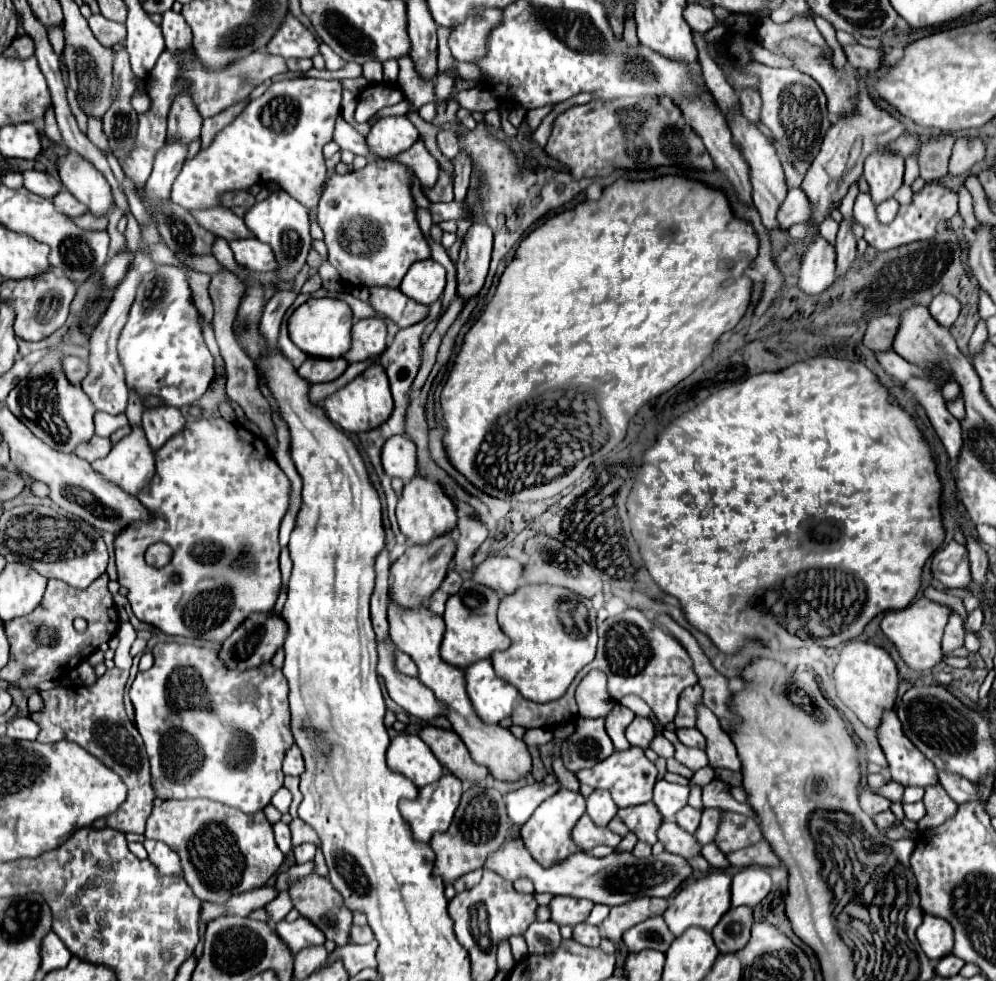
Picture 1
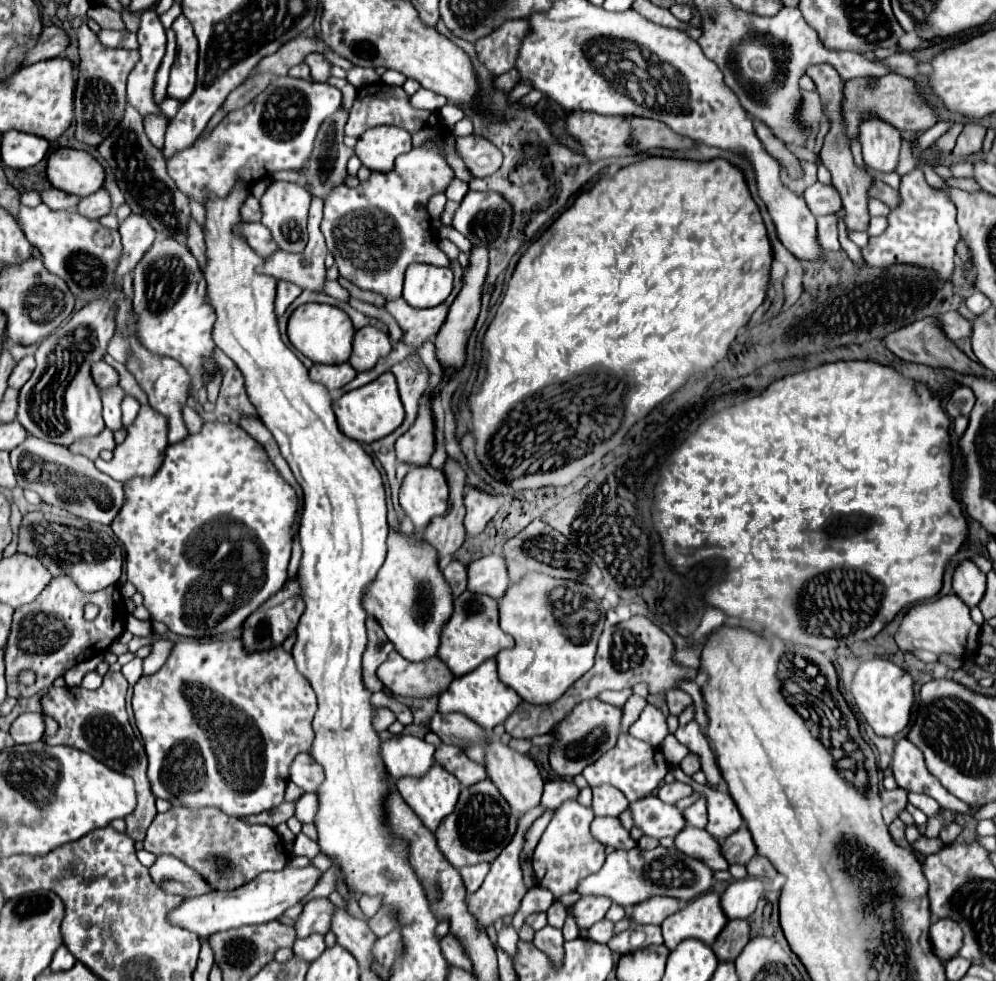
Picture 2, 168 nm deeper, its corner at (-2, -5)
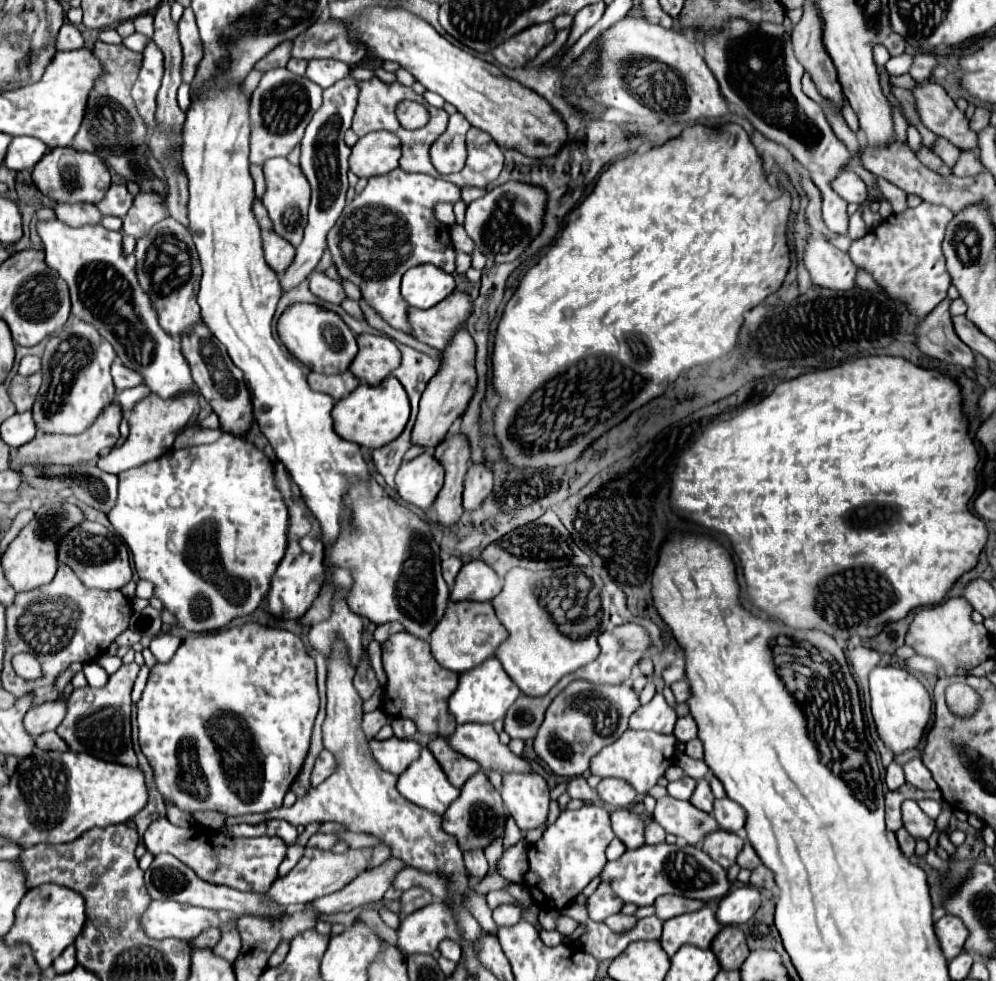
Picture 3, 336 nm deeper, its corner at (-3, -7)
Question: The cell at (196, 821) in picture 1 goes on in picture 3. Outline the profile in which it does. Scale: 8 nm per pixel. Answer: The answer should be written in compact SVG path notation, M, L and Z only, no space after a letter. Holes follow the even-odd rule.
M160 817L150 823L144 833L144 845L152 855L174 855L184 865L194 869L204 881L228 885L240 891L262 891L262 887L266 887L270 879L276 879L278 865L286 857L286 843L278 837L228 837L222 831L208 831L198 825L178 827L172 825L166 817Z

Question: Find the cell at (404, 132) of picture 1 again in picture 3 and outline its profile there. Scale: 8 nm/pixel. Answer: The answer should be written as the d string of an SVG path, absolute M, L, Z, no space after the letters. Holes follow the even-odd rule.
M374 131L358 139L350 155L350 171L358 177L386 175L398 167L402 155L400 137L390 131Z

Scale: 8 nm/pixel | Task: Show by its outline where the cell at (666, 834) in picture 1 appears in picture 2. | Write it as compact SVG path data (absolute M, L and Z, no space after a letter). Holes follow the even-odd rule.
M685 827L685 829L675 837L675 847L677 847L681 853L685 853L685 855L703 861L703 863L709 865L713 871L721 871L721 869L727 869L727 867L729 867L729 863L725 861L723 853L721 853L721 845L719 845L717 839L711 837L705 829Z

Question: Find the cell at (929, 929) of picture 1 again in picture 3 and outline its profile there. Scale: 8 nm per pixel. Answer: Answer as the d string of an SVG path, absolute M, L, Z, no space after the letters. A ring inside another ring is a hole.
M944 915L936 921L936 937L940 941L940 949L948 961L952 961L956 955L962 953L964 941L968 937L968 931L964 923L954 915Z

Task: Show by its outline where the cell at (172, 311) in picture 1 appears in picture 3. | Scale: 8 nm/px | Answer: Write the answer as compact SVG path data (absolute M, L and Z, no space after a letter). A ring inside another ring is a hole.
M166 217L156 223L148 235L136 243L136 275L142 291L150 297L154 311L158 313L160 327L170 337L180 337L194 325L202 323L200 307L196 303L200 285L200 261L192 235L186 227Z

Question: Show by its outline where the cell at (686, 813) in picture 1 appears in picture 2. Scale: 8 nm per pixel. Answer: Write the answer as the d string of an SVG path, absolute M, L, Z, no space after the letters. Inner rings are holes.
M699 797L691 807L687 807L683 811L683 815L685 815L689 825L703 829L707 825L707 803L705 803L705 797Z

